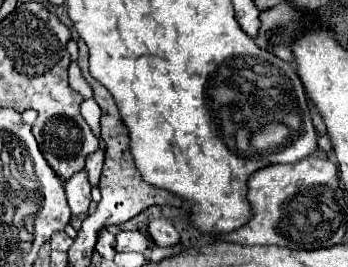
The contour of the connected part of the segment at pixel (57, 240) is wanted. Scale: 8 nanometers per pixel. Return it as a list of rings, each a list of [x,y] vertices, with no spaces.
[[[57,231],[57,233],[53,233],[53,237],[51,237],[51,249],[57,249],[57,251],[67,251],[69,249],[69,245],[73,243],[73,239],[65,233],[65,231]]]

